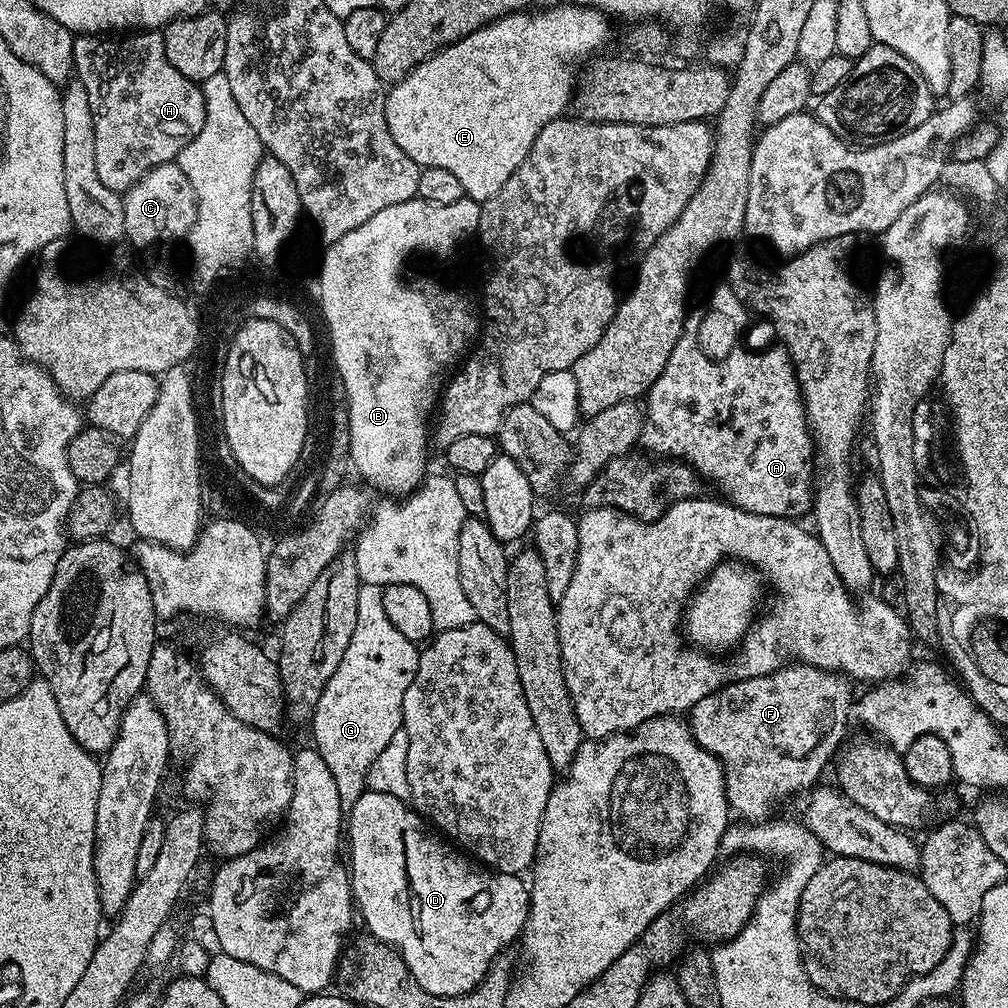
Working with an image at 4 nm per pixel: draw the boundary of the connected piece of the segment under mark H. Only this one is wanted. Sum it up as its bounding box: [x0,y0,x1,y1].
[72,30,206,194]

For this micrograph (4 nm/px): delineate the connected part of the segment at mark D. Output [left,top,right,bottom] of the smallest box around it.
[346,790,530,996]

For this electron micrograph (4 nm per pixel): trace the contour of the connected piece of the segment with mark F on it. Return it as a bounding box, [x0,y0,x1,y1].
[686,662,853,822]

